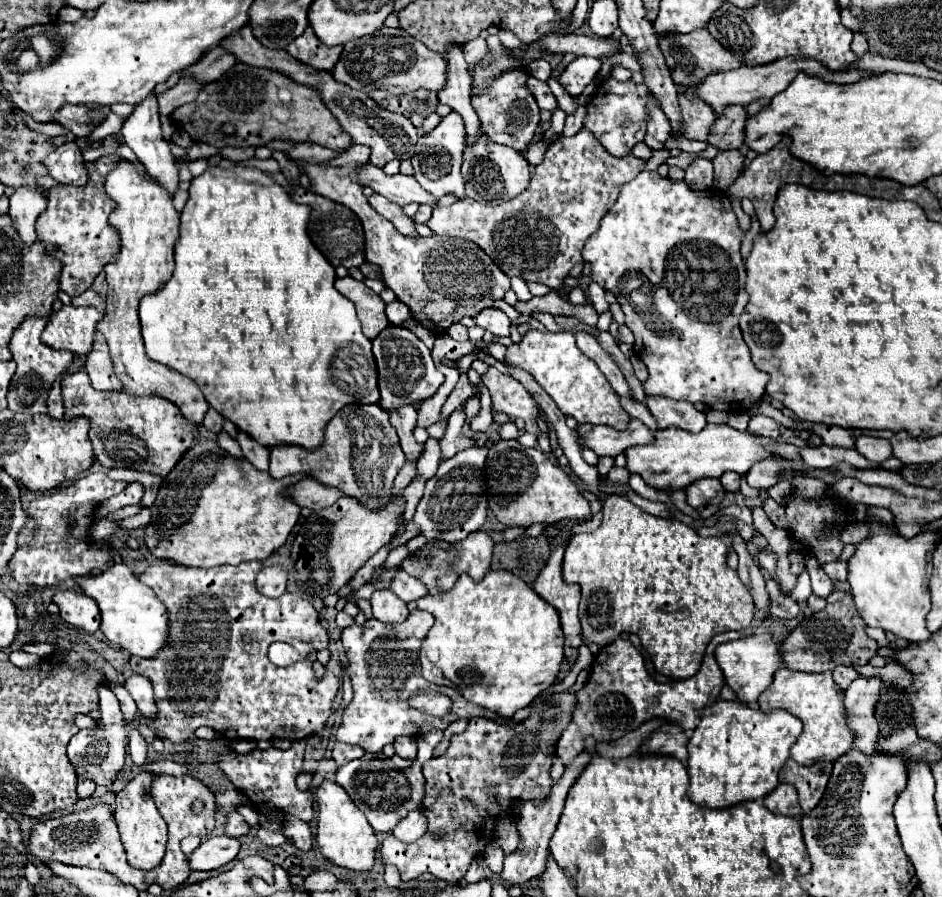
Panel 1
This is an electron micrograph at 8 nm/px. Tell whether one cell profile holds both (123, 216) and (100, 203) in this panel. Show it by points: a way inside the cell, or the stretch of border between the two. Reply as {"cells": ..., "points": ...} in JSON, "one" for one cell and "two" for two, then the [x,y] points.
{"cells":"two","points":[[116,255],[120,250],[119,233],[109,222],[110,215],[115,211],[116,202],[107,194],[104,187],[105,178],[112,166]]}

